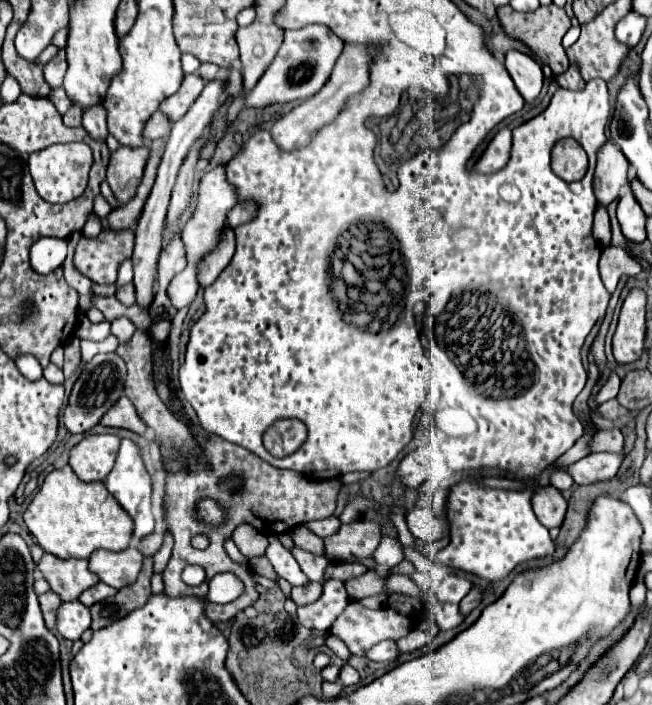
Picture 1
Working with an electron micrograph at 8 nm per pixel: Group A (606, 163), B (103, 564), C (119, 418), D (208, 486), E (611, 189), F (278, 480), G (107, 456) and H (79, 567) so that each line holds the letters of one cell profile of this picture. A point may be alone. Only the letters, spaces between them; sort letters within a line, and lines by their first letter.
A E
B
C
D F
G
H

